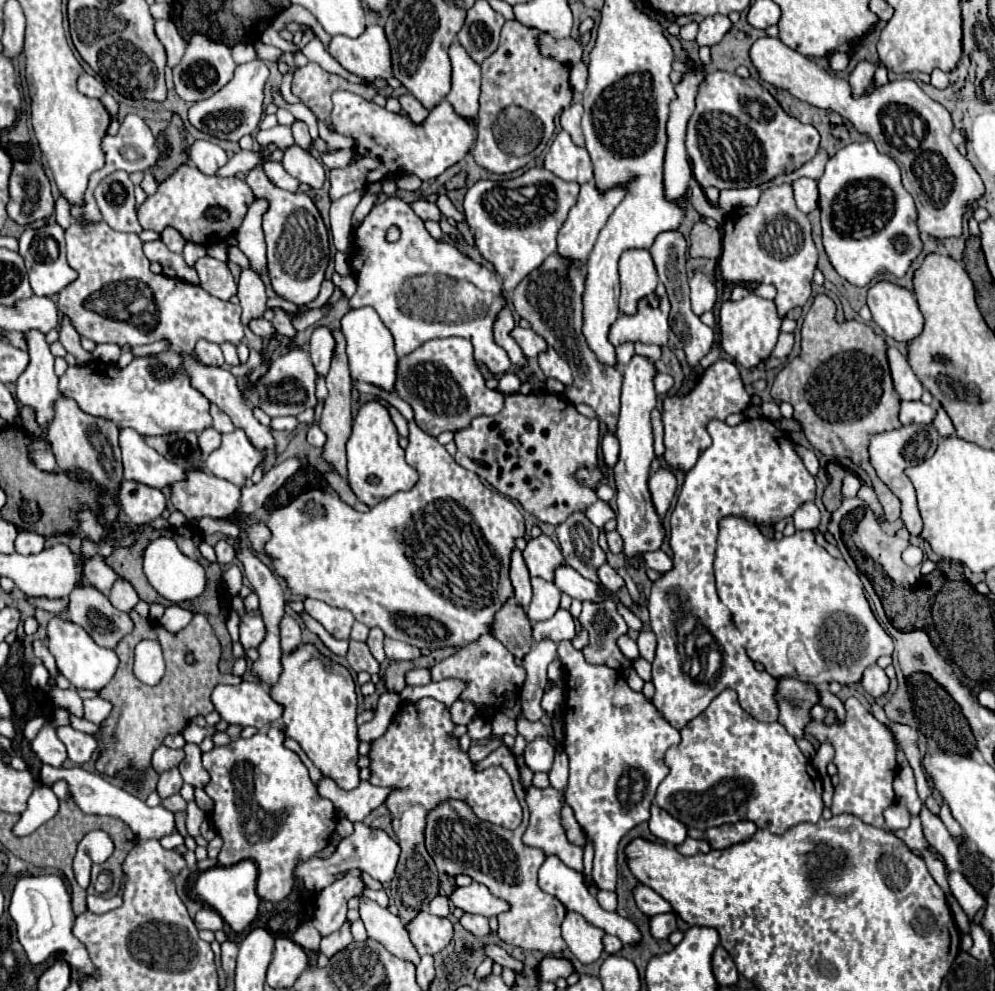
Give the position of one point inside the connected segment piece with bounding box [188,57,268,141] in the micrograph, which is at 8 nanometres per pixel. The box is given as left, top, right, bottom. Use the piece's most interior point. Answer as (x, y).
(235, 111)

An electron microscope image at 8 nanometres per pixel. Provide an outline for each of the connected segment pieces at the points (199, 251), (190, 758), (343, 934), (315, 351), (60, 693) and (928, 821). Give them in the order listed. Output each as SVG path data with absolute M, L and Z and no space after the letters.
M186 243L182 255L184 255L186 265L188 265L188 267L194 267L196 259L200 259L200 257L206 255L206 247L204 247L204 245L196 245L196 243Z
M186 743L184 751L186 751L186 757L180 763L180 773L184 783L190 783L192 787L200 787L200 789L206 787L210 783L210 775L202 767L202 761L200 761L202 751L198 749L198 745L192 745L192 743Z
M346 921L336 933L332 933L332 935L328 935L328 937L322 937L320 949L322 949L322 953L324 953L326 957L332 957L332 955L338 953L340 949L348 947L352 941L354 941L354 939L352 939L352 933L350 933L350 921Z
M316 327L310 339L310 357L312 357L312 365L316 369L318 377L326 377L328 369L330 369L330 359L334 353L336 341L330 333L328 327Z
M54 677L48 679L48 685L50 685L50 697L54 701L56 707L64 707L68 709L72 715L76 717L84 717L84 709L82 709L82 699L78 695L78 691L74 687L68 687L68 689L60 689L54 681Z
M926 807L920 813L922 819L922 829L924 835L928 839L928 843L942 855L944 865L946 865L946 873L958 871L960 869L960 855L958 855L958 845L954 843L954 839L950 837L948 829L944 827L944 823L940 821L940 817L932 815Z

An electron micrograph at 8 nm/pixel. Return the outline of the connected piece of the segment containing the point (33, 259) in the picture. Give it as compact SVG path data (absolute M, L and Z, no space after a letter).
M46 225L42 229L26 229L20 237L20 255L26 261L32 291L40 297L52 297L60 293L66 285L70 285L76 279L76 271L66 261L64 231L60 229L60 225Z

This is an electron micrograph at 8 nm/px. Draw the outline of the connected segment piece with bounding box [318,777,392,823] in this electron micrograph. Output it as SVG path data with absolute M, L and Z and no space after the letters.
M324 777L318 785L318 793L334 803L340 815L350 819L352 823L362 821L372 809L382 805L390 795L390 787L376 787L370 781L362 781L356 789L344 791L332 779Z

